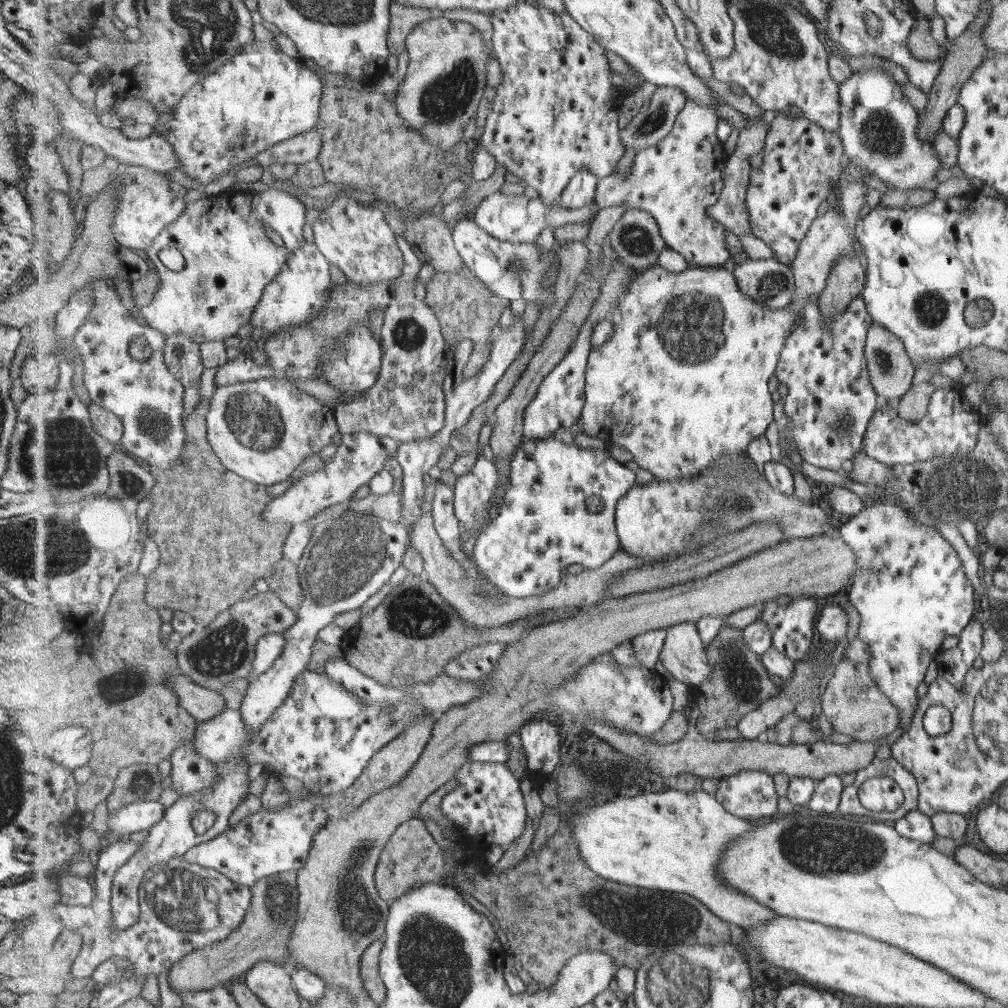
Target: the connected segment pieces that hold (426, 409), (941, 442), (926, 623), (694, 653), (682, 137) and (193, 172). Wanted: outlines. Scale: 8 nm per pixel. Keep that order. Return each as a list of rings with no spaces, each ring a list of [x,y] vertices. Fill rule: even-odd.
[[[397,235],[399,248],[403,252],[406,265],[401,270],[401,276],[396,280],[399,290],[397,290],[395,301],[387,309],[387,315],[383,318],[380,334],[380,343],[383,352],[383,366],[379,381],[371,387],[362,399],[352,403],[341,403],[335,408],[335,416],[339,419],[340,432],[344,434],[371,433],[389,436],[397,442],[415,442],[433,438],[445,428],[445,412],[447,408],[445,380],[449,378],[449,368],[451,365],[452,353],[449,349],[439,317],[431,309],[425,300],[419,300],[415,296],[415,280],[419,272],[426,264],[413,245],[408,242],[406,237]]]
[[[935,390],[927,406],[927,414],[916,422],[906,422],[898,418],[893,401],[880,399],[875,417],[871,419],[863,451],[883,464],[911,464],[929,460],[935,456],[970,455],[977,444],[977,433],[982,423],[978,411],[973,411],[966,402],[961,390]]]
[[[875,504],[871,508],[863,508],[857,516],[847,520],[841,525],[838,530],[838,534],[849,544],[849,546],[857,554],[857,562],[859,562],[859,569],[855,573],[854,584],[849,588],[849,601],[857,609],[860,615],[860,624],[858,628],[857,637],[867,645],[867,649],[871,655],[868,662],[868,668],[871,670],[871,676],[877,680],[879,684],[879,692],[887,696],[887,700],[899,710],[898,727],[900,727],[904,733],[908,730],[907,726],[910,726],[910,721],[913,718],[918,717],[917,707],[919,706],[919,683],[928,680],[929,673],[927,670],[931,670],[931,663],[935,664],[935,654],[943,652],[948,645],[948,640],[954,640],[959,632],[962,632],[963,626],[969,623],[971,618],[971,612],[973,612],[973,590],[971,590],[971,584],[969,580],[965,578],[963,574],[963,568],[961,568],[961,562],[959,558],[955,556],[955,550],[951,547],[949,542],[945,541],[941,535],[934,528],[929,528],[925,524],[919,524],[915,522],[911,516],[907,516],[905,512],[898,507],[891,504]]]
[[[697,621],[671,626],[666,635],[660,662],[672,678],[685,685],[700,685],[711,679],[713,669]]]
[[[688,99],[686,108],[678,115],[678,122],[674,130],[656,146],[645,148],[637,152],[632,170],[626,176],[606,176],[597,181],[595,190],[595,205],[599,209],[611,206],[625,206],[628,209],[641,208],[653,214],[657,220],[663,239],[669,249],[681,254],[690,264],[699,267],[723,266],[731,254],[725,248],[725,230],[727,228],[710,215],[711,207],[717,203],[724,183],[722,174],[726,169],[729,157],[723,150],[717,136],[720,122],[720,110],[712,104]]]
[[[255,38],[255,40],[243,45],[241,52],[237,53],[235,57],[225,62],[225,64],[219,65],[219,68],[215,70],[213,74],[199,81],[183,96],[182,102],[175,107],[174,111],[169,116],[164,117],[164,125],[169,125],[170,127],[170,131],[166,134],[164,133],[164,135],[167,136],[167,140],[174,145],[177,155],[182,159],[181,170],[185,169],[183,170],[185,175],[195,178],[197,182],[205,186],[217,180],[223,175],[223,172],[229,171],[233,166],[237,166],[237,164],[243,161],[249,161],[253,158],[256,159],[256,157],[265,150],[269,150],[284,141],[289,142],[294,137],[299,137],[301,134],[317,128],[320,110],[322,108],[323,87],[325,86],[321,83],[317,73],[309,70],[303,62],[297,61],[295,57],[287,56],[287,50],[283,50],[283,46],[279,46],[279,42],[275,42],[274,39],[260,41]]]

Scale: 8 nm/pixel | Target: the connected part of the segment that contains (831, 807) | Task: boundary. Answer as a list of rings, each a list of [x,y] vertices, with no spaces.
[[[840,775],[826,776],[817,782],[816,790],[808,806],[818,814],[838,815],[843,787],[843,780],[841,780]]]

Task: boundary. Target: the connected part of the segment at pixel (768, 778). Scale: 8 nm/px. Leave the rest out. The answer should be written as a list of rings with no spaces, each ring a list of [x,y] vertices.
[[[741,770],[733,776],[722,777],[715,797],[731,814],[754,823],[781,815],[773,775],[765,771]]]

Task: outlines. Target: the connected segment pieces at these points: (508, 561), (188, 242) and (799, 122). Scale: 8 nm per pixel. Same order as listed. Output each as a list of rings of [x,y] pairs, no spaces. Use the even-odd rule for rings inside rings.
[[[525,439],[510,462],[510,484],[498,506],[499,512],[490,518],[472,542],[471,556],[481,574],[504,595],[542,596],[560,584],[563,566],[581,564],[584,569],[594,569],[619,552],[621,542],[615,523],[617,505],[637,484],[635,472],[612,458],[607,448],[601,451],[554,439]],[[593,495],[598,495],[603,502],[603,508],[596,513],[587,510],[587,498]]]
[[[276,189],[251,193],[252,194],[237,195],[222,194],[197,199],[196,201],[187,203],[185,211],[179,215],[179,218],[173,221],[173,223],[167,225],[157,239],[154,240],[153,245],[148,249],[148,251],[146,251],[146,253],[149,259],[156,266],[155,268],[159,270],[159,274],[161,274],[161,283],[159,283],[159,289],[156,289],[152,301],[147,306],[141,308],[141,314],[149,327],[153,327],[158,331],[163,332],[163,334],[168,337],[173,334],[187,334],[187,336],[191,336],[197,344],[202,346],[204,343],[209,343],[211,341],[227,340],[227,338],[235,336],[235,334],[241,330],[241,326],[245,326],[245,324],[251,322],[251,316],[253,316],[255,308],[259,305],[259,302],[261,302],[263,292],[265,292],[267,285],[279,276],[279,272],[282,272],[283,266],[286,266],[287,262],[290,262],[291,256],[298,249],[303,249],[303,246],[306,244],[305,236],[303,236],[303,228],[305,228],[305,220],[307,220],[307,218],[305,218],[305,216],[307,216],[307,212],[305,212],[307,206],[305,206],[305,202],[301,202],[297,196],[291,196],[287,192]],[[264,227],[271,227],[275,233],[279,234],[284,241],[284,246],[273,244],[273,242],[271,242],[267,237],[267,234],[265,234]],[[165,247],[175,247],[175,249],[181,252],[186,262],[183,269],[180,271],[169,270],[169,268],[159,260],[159,252],[161,252]]]
[[[801,113],[772,114],[770,124],[762,153],[763,164],[751,170],[747,208],[753,235],[772,249],[774,260],[791,265],[819,214],[821,204],[827,201],[842,178],[843,162],[847,157],[838,132],[828,132]],[[827,147],[833,147],[833,152],[829,152]]]

